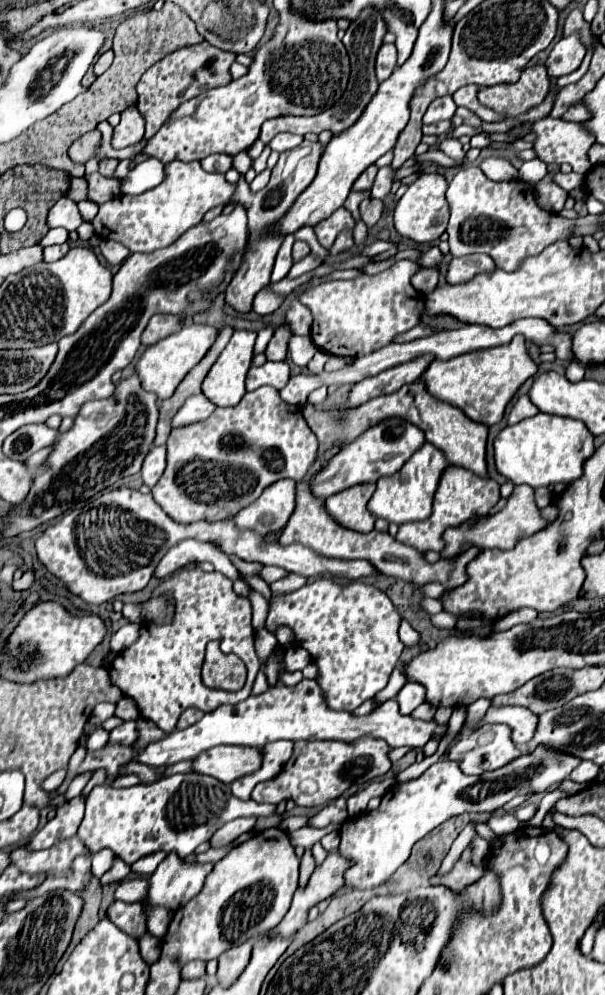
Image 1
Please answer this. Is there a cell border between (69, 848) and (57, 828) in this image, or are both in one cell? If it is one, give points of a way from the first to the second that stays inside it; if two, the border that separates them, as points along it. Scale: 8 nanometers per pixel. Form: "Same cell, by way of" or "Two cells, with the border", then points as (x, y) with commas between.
Two cells, with the border (27, 842), (31, 850), (40, 850), (50, 848), (62, 842), (65, 838), (76, 835)

